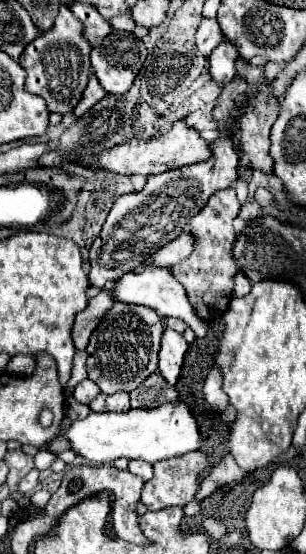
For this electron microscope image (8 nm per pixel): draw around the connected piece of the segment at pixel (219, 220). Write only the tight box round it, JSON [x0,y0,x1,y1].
[172,188,240,320]

